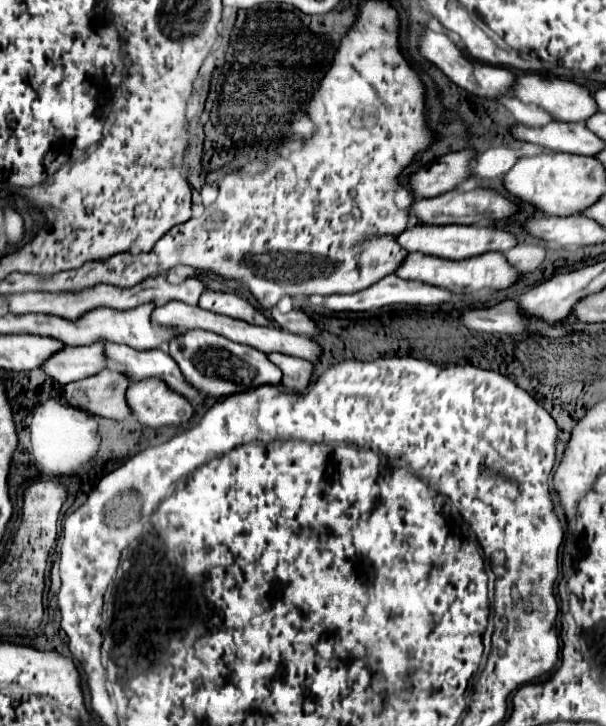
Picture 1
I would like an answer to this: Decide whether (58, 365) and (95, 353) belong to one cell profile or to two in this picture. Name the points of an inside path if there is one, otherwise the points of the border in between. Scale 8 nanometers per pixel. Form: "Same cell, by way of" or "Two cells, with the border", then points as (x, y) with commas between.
Same cell, by way of (75, 359)

